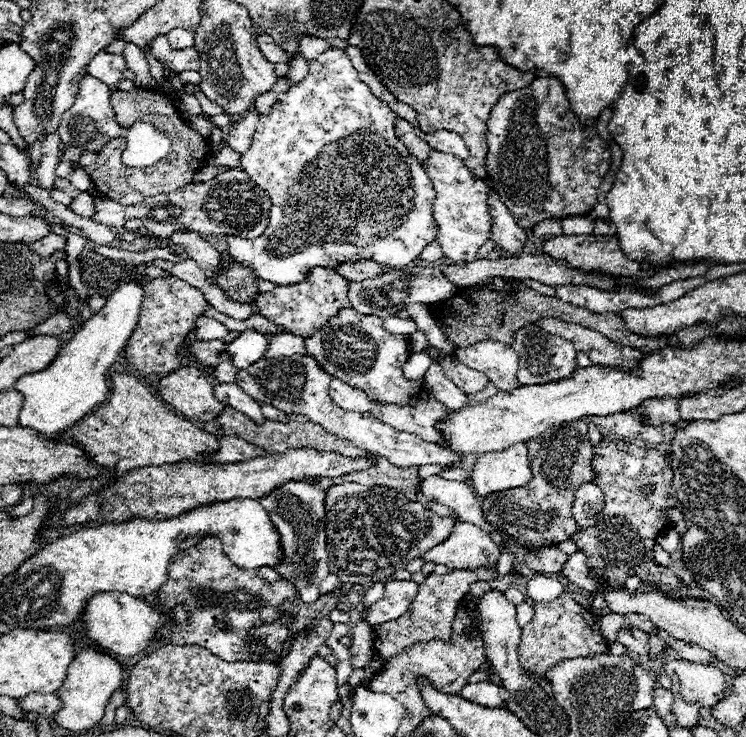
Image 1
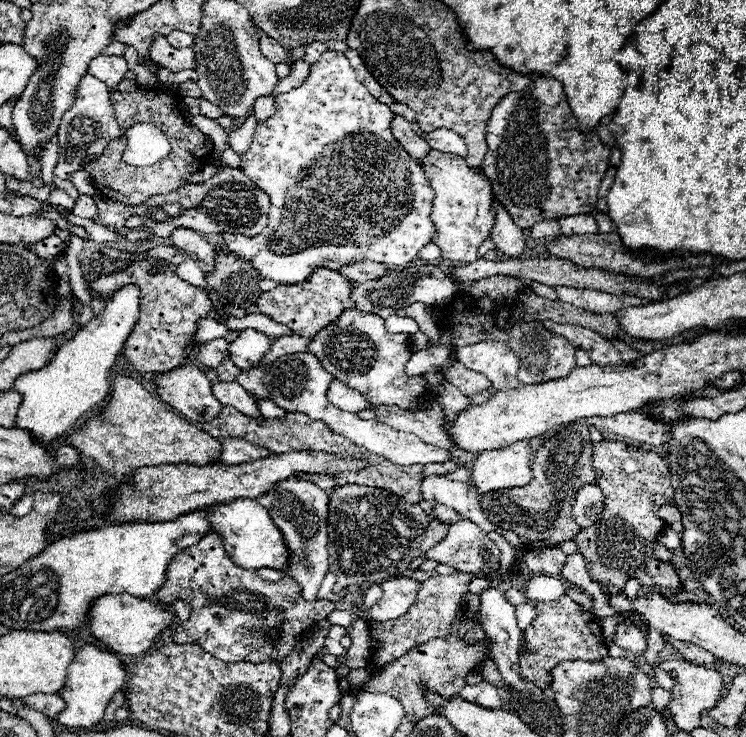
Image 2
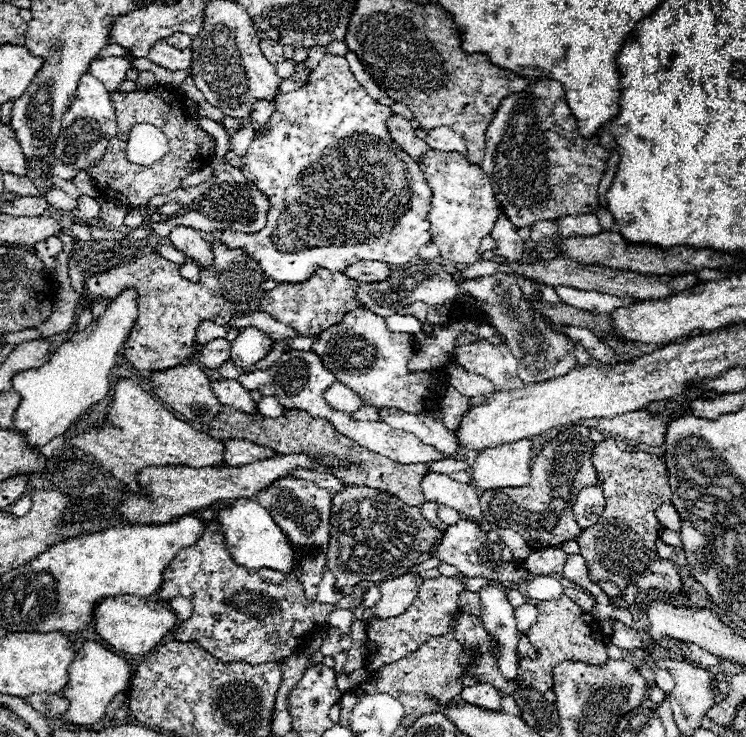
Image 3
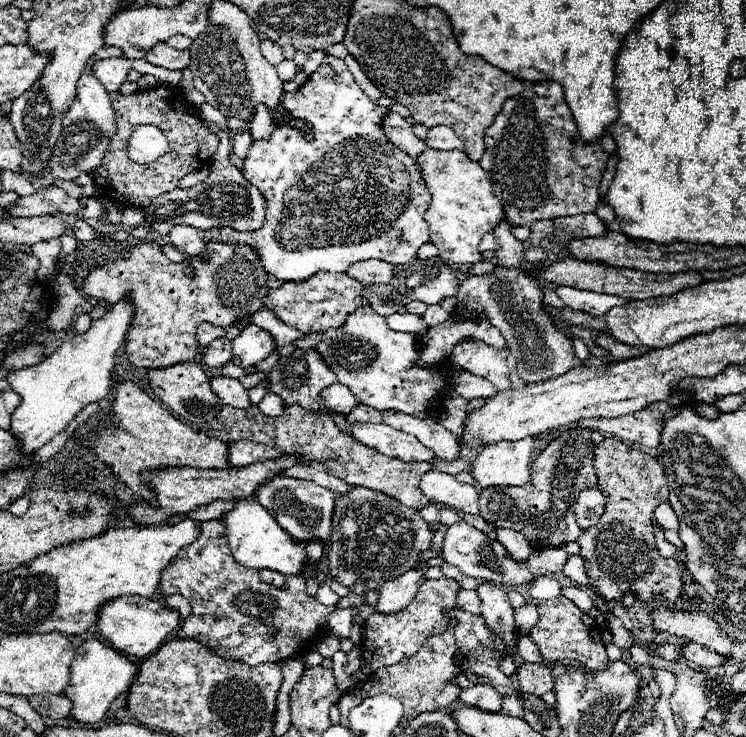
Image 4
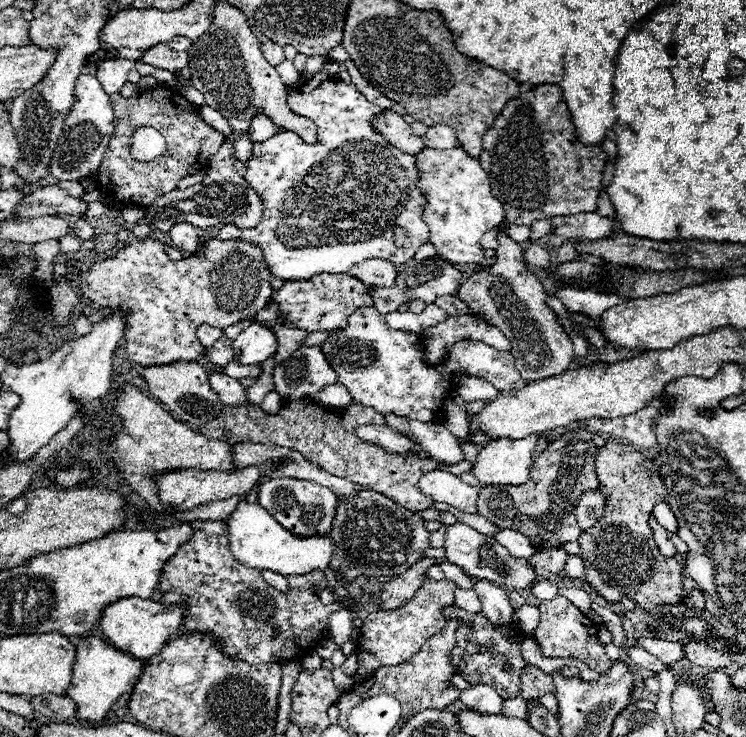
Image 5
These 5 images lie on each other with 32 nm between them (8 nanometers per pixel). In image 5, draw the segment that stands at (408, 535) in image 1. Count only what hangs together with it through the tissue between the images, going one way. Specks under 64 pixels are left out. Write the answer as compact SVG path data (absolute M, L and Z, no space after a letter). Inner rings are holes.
M362 490L358 496L338 502L332 536L338 548L334 552L334 560L330 568L340 570L346 576L346 580L354 580L360 574L400 576L430 546L428 542L430 534L426 532L422 518L418 514L370 490Z

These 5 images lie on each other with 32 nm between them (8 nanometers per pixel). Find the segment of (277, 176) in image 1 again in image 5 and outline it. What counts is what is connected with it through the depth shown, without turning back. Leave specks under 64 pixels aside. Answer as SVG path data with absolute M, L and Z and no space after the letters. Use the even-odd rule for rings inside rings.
M326 58L324 66L300 88L288 92L288 106L300 116L308 116L318 126L318 142L306 144L294 132L280 132L264 142L254 144L254 158L248 164L246 180L262 200L262 222L256 228L238 228L224 224L218 238L244 238L258 242L270 272L284 280L308 280L322 272L346 274L354 264L368 258L382 258L394 264L412 260L416 250L428 242L428 226L422 222L426 198L418 192L418 170L414 156L388 144L372 130L370 118L382 110L374 108L352 84L346 66ZM402 226L410 236L408 248L396 248L392 242L392 228Z

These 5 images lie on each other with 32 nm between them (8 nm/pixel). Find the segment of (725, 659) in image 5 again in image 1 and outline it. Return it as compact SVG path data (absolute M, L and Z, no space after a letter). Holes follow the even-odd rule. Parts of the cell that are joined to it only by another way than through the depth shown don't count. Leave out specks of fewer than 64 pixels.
M658 630L658 636L660 636L660 638L662 638L670 648L674 648L674 650L684 658L684 660L698 662L698 664L710 664L710 662L714 660L714 656L712 656L708 650L700 648L698 644L676 640L676 638L672 638L670 634L666 634L666 632L662 632L662 630Z

